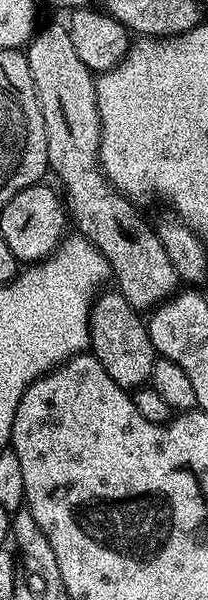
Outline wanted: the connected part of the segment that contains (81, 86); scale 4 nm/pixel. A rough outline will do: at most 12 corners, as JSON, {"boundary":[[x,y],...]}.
{"boundary":[[63,22],[26,45],[75,230],[141,313],[178,290],[153,224],[100,167],[94,72]]}

